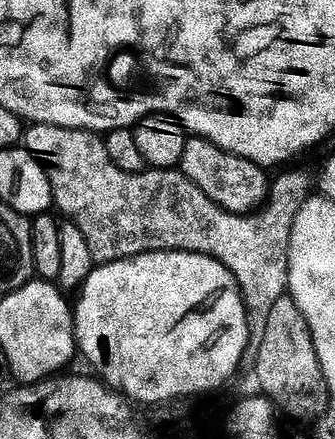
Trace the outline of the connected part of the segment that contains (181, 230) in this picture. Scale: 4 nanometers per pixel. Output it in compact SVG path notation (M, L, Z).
M36 123L27 126L24 131L24 146L26 150L35 155L44 165L44 169L48 173L48 181L52 181L52 197L54 198L54 207L62 210L66 214L65 218L69 222L76 225L76 229L80 229L80 233L84 233L85 239L88 241L88 249L92 249L92 257L95 264L111 263L112 261L120 261L121 259L135 259L138 255L144 253L152 253L153 251L191 251L192 253L200 253L212 257L216 261L220 261L232 273L232 277L236 277L236 281L242 290L242 296L246 302L246 312L248 313L248 325L250 326L250 341L256 345L264 337L264 329L268 329L268 316L272 314L272 308L276 306L276 301L280 301L287 294L289 281L289 242L292 241L292 227L296 222L296 215L299 213L301 206L315 190L316 183L310 180L310 175L306 171L286 171L283 170L279 179L275 178L270 185L270 198L266 200L264 206L257 213L252 215L234 215L230 211L225 211L220 205L216 205L216 201L212 201L206 196L197 185L187 176L183 175L178 169L148 169L144 173L137 175L136 173L124 173L124 169L120 169L112 161L112 157L108 157L108 149L106 148L106 140L101 134L93 131L73 131L67 127L57 127L56 125L44 125Z

